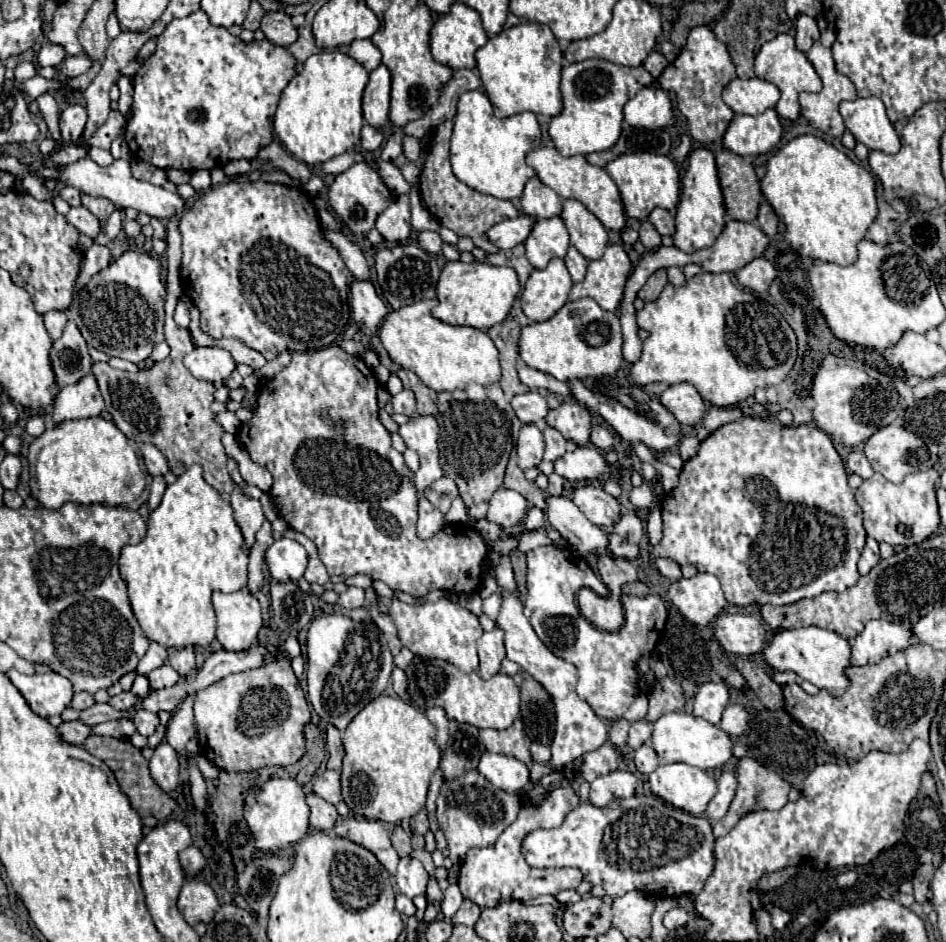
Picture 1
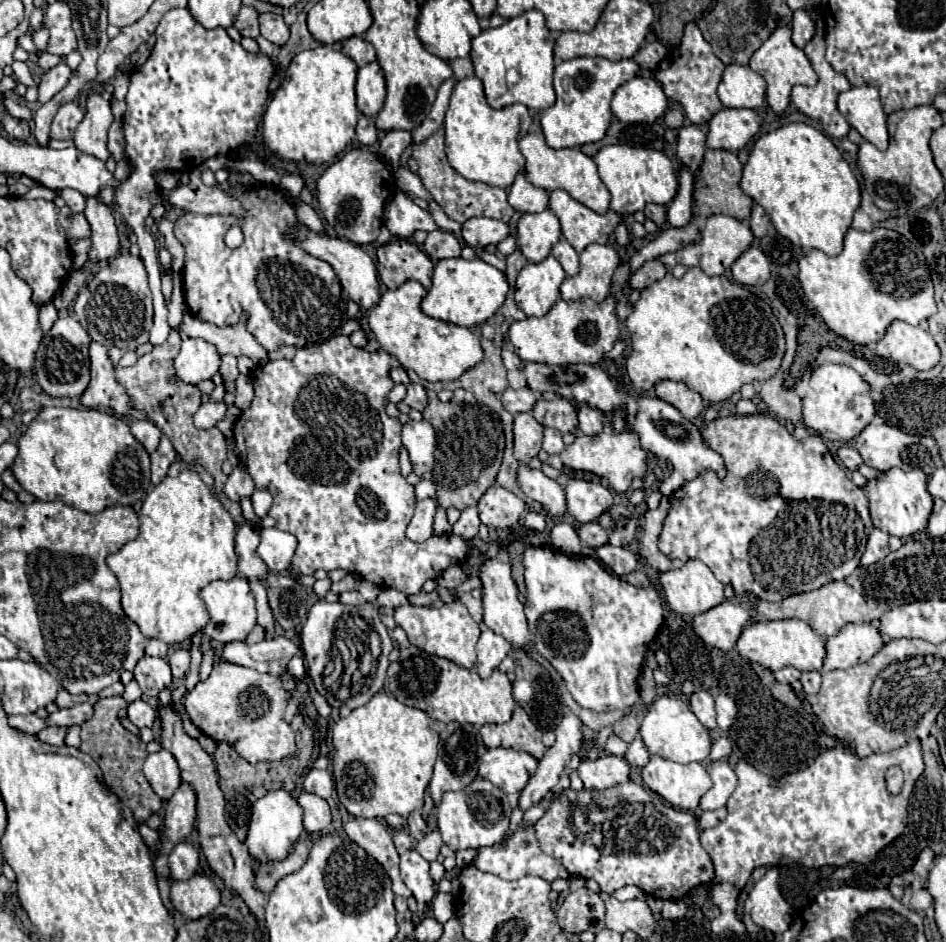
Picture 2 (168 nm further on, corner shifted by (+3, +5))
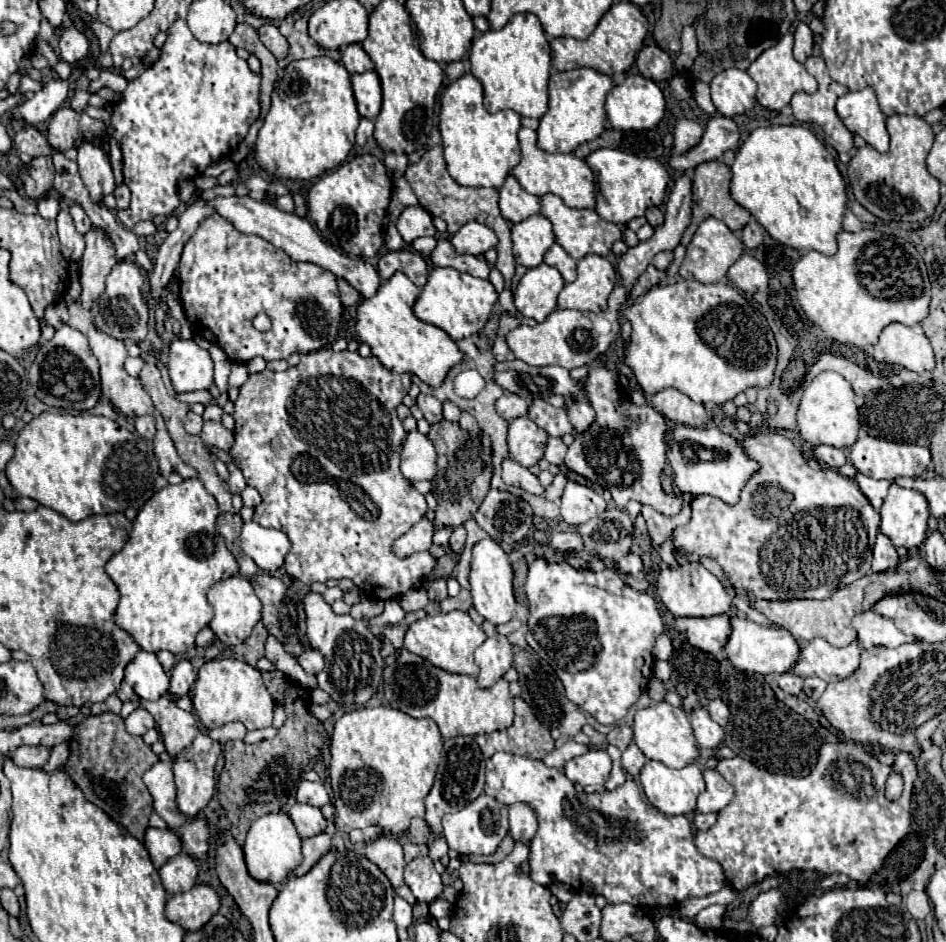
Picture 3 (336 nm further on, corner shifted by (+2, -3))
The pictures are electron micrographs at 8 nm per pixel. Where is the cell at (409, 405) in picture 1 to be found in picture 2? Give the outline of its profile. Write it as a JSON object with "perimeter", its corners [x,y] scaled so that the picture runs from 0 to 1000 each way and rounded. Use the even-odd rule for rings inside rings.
{"perimeter":[[[436,407],[433,411],[431,411],[431,419],[429,419],[429,424],[427,424],[436,434],[442,434],[442,436],[446,436],[450,430],[452,430],[452,419],[450,419],[450,413],[446,411],[446,409],[442,409],[442,407]]]}

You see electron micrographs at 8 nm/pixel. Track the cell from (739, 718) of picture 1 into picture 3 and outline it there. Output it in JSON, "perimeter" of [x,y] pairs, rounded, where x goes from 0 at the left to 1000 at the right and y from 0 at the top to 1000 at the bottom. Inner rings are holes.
{"perimeter":[[[754,742],[754,744],[749,744],[747,753],[749,753],[754,765],[758,765],[762,772],[768,770],[768,765],[771,765],[771,751],[768,751],[762,742]]]}

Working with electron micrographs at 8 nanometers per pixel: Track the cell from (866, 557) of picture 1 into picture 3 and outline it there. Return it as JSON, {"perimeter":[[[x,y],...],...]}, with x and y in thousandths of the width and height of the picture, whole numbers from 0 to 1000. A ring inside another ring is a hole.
{"perimeter":[[[927,566],[927,576],[923,581],[923,600],[921,600],[921,604],[925,608],[938,606],[938,604],[946,602],[948,596],[950,596],[950,591],[948,591],[946,581],[942,579],[940,570],[936,570],[933,566]]]}

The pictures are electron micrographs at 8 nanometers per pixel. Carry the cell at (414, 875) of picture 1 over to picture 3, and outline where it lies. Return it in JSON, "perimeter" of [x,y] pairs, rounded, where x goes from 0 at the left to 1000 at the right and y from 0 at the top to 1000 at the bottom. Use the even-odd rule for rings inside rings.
{"perimeter":[[[443,910],[430,916],[428,920],[428,937],[432,939],[434,948],[443,959],[458,959],[466,946],[468,937],[464,927],[458,920],[458,914],[453,910]]]}

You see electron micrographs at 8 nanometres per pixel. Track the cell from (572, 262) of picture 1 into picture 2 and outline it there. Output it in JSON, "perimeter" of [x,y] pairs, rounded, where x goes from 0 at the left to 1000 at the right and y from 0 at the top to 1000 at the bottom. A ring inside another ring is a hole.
{"perimeter":[[[592,254],[584,262],[584,271],[592,277],[598,292],[609,292],[611,290],[611,269],[607,266],[607,262],[598,254]]]}

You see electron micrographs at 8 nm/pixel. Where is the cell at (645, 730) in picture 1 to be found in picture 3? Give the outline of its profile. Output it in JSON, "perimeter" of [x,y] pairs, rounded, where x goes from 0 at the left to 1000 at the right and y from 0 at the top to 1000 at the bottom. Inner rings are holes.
{"perimeter":[[[665,770],[659,772],[648,772],[642,780],[642,789],[652,791],[656,797],[661,797],[665,793],[665,789],[669,787],[669,774]]]}

